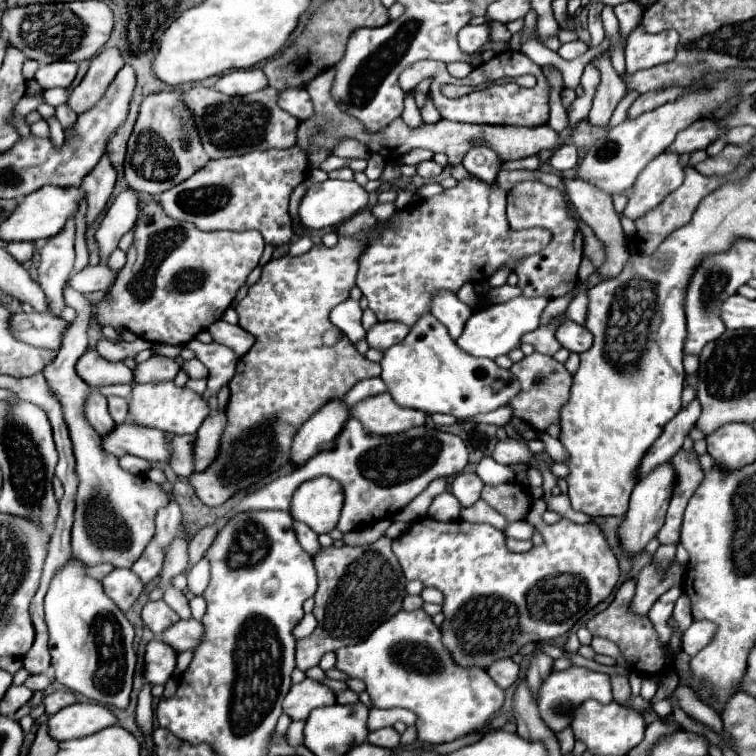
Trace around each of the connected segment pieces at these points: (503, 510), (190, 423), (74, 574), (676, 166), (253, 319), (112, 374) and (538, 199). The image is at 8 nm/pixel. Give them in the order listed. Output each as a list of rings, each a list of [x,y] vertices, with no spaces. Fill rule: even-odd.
[[[509,481],[501,485],[485,485],[481,491],[481,499],[489,503],[495,511],[499,511],[509,523],[523,521],[531,509],[531,493],[527,485],[519,481]]]
[[[137,383],[133,385],[127,421],[139,427],[161,429],[169,435],[185,435],[197,433],[207,415],[209,415],[207,401],[203,401],[201,395],[193,393],[187,387],[175,387],[173,383],[145,383],[145,385]]]
[[[73,559],[55,575],[45,599],[45,623],[49,629],[49,653],[55,679],[101,705],[125,709],[133,685],[137,653],[133,649],[133,627],[125,613],[107,599],[103,585],[83,575],[83,563]]]
[[[665,151],[639,173],[625,207],[625,215],[629,219],[637,219],[639,215],[645,215],[649,209],[657,207],[667,193],[675,191],[683,183],[685,167],[679,163],[679,157],[679,153]]]
[[[363,235],[339,237],[339,243],[333,249],[325,245],[321,247],[315,245],[309,253],[299,255],[299,257],[283,255],[283,257],[271,259],[263,267],[261,279],[253,287],[249,287],[245,299],[239,301],[239,305],[235,307],[239,315],[239,325],[255,337],[255,345],[249,349],[247,355],[239,359],[237,373],[229,381],[231,397],[225,409],[229,423],[223,433],[219,457],[207,471],[193,473],[189,477],[199,499],[203,499],[203,503],[207,503],[209,507],[223,505],[237,491],[251,487],[253,483],[261,481],[265,475],[277,469],[283,469],[285,465],[291,465],[289,449],[301,425],[313,413],[317,413],[325,403],[333,399],[343,399],[343,395],[355,383],[381,375],[381,365],[361,355],[349,339],[339,339],[335,345],[323,343],[323,335],[329,329],[333,329],[333,323],[329,321],[331,309],[343,303],[345,299],[349,299],[349,291],[355,287],[355,277],[359,269],[357,259],[365,245],[367,245],[367,239]]]
[[[85,351],[85,355],[79,359],[77,371],[81,379],[87,381],[89,387],[103,387],[103,385],[115,385],[115,383],[129,383],[133,385],[133,371],[125,363],[111,363],[103,359],[97,351]]]
[[[521,181],[507,193],[507,219],[511,227],[547,227],[553,233],[549,247],[545,247],[535,257],[527,257],[517,267],[519,289],[525,297],[545,297],[555,299],[561,297],[577,285],[577,271],[583,259],[583,233],[579,225],[571,217],[571,207],[561,195],[559,189],[553,189],[539,181]]]

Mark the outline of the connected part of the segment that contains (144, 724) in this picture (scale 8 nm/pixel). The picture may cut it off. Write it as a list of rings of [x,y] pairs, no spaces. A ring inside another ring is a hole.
[[[145,683],[139,693],[136,706],[136,723],[144,735],[151,736],[153,733],[153,715],[154,708],[152,705],[153,696],[151,693],[152,686]]]

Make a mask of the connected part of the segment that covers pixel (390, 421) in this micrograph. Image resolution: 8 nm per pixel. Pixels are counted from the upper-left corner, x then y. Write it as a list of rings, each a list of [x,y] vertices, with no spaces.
[[[389,393],[363,399],[363,403],[357,403],[353,407],[351,415],[357,417],[367,427],[367,431],[375,435],[403,433],[411,427],[425,425],[427,419],[427,413],[423,411],[399,407]]]

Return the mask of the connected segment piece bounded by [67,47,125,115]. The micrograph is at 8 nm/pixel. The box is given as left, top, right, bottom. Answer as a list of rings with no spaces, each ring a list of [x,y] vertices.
[[[105,49],[101,51],[93,61],[91,67],[87,71],[87,75],[83,77],[83,81],[71,91],[67,105],[77,113],[85,113],[91,107],[95,107],[95,103],[105,95],[107,87],[111,85],[111,81],[115,79],[115,75],[119,73],[119,69],[123,67],[123,59],[119,55],[119,49]]]

